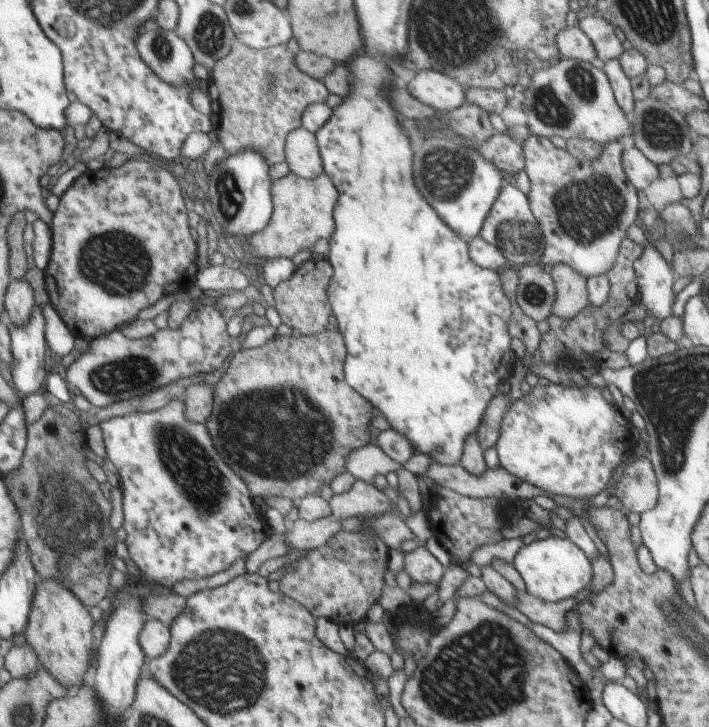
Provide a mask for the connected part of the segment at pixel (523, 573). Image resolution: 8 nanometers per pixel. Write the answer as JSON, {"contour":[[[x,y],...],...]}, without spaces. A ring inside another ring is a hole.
{"contour":[[[547,537],[521,546],[513,557],[512,565],[523,580],[525,591],[548,603],[572,599],[591,582],[591,567],[586,554],[569,539]]]}

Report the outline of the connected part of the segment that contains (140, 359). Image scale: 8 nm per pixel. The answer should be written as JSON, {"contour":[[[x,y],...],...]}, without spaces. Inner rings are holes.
{"contour":[[[205,304],[191,311],[177,329],[157,329],[143,339],[129,339],[115,329],[90,341],[86,353],[67,368],[66,380],[75,392],[83,394],[95,408],[114,401],[140,397],[175,378],[211,372],[229,354],[229,334],[216,310]]]}

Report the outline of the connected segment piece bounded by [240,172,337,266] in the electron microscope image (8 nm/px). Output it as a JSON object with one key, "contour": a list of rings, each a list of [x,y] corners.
{"contour":[[[289,172],[272,182],[271,198],[273,214],[263,230],[251,235],[241,248],[244,260],[253,261],[258,266],[265,259],[291,259],[301,248],[312,248],[319,238],[328,240],[333,232],[333,206],[336,203],[335,188],[323,172],[315,178],[306,179]]]}

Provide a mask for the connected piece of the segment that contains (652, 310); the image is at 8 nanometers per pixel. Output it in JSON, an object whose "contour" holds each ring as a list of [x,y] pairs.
{"contour":[[[647,240],[642,244],[643,252],[633,267],[638,278],[640,303],[646,306],[647,323],[663,320],[671,314],[673,286],[676,274],[669,268],[661,254]]]}

